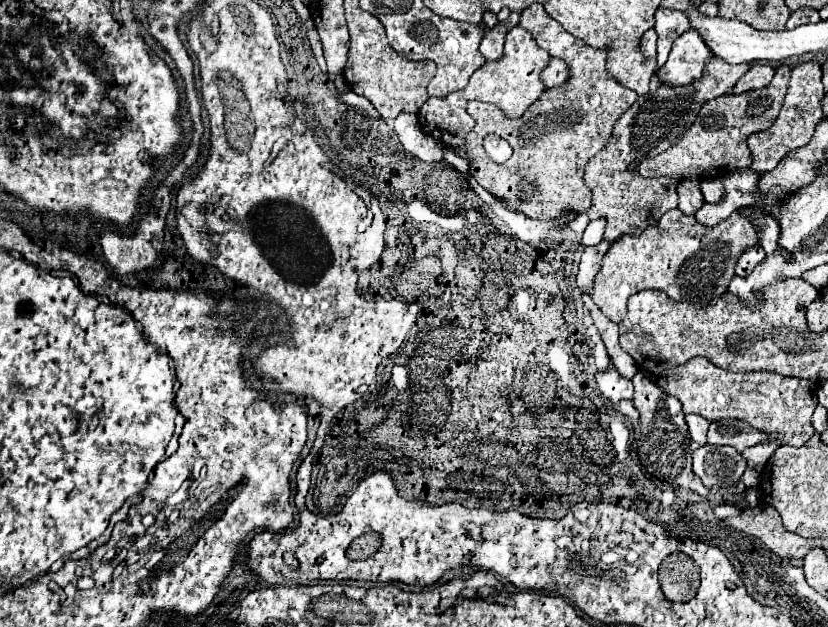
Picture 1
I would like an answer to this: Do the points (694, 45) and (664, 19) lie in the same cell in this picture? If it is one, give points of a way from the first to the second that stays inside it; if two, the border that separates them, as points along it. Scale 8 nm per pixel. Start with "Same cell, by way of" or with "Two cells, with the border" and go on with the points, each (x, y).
Two cells, with the border (657, 71), (668, 60), (674, 40), (680, 34), (684, 34), (686, 30), (691, 29)

